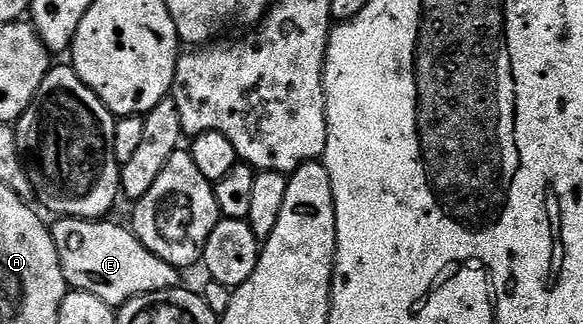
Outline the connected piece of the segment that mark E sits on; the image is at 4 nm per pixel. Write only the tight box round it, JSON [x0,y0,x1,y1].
[51,217,181,308]

